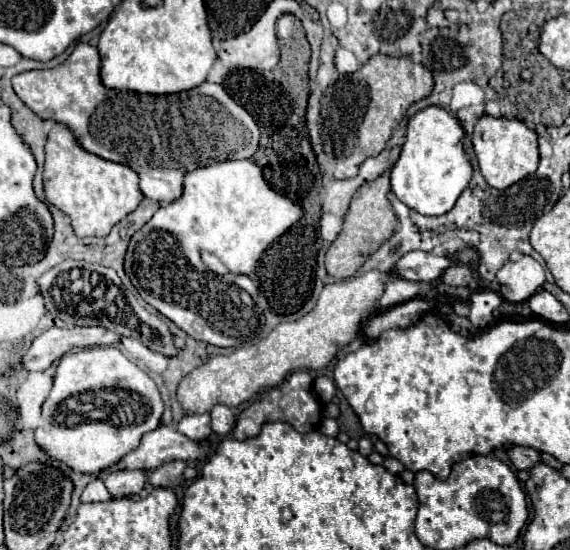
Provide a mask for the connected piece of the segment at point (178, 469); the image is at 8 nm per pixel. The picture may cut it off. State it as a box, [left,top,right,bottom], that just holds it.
[148,461,186,487]

